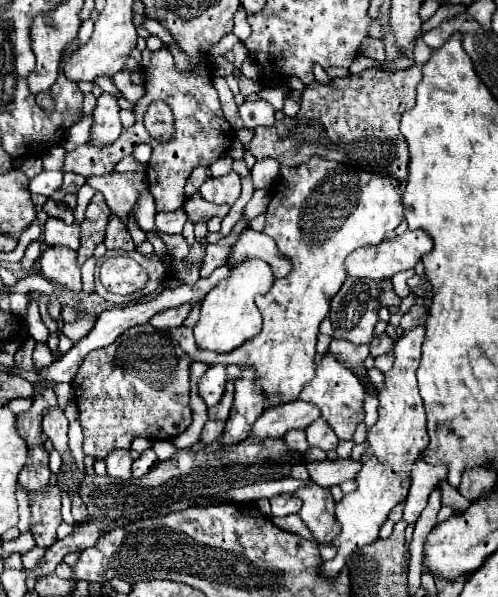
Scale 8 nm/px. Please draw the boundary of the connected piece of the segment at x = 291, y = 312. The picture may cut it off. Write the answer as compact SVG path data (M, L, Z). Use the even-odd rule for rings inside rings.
M310 158L310 162L298 166L298 168L280 168L280 180L276 184L274 196L266 210L266 226L264 234L274 238L278 250L286 254L294 268L292 272L276 280L272 288L256 298L256 306L262 314L262 332L254 336L252 340L244 342L244 346L228 352L228 354L216 354L210 350L196 350L196 344L192 344L192 330L186 326L180 326L176 330L170 330L170 334L180 342L180 346L200 362L210 364L236 364L240 368L252 368L254 378L258 386L262 388L268 406L280 406L284 402L292 402L302 392L304 384L312 378L316 364L316 338L318 338L318 326L328 316L328 306L332 296L340 290L340 286L346 280L344 272L344 260L350 252L362 246L380 244L386 236L386 232L392 232L400 222L404 220L404 208L402 208L402 190L400 182L392 176L382 174L370 174L364 170L352 170L346 164L324 160L324 158Z

